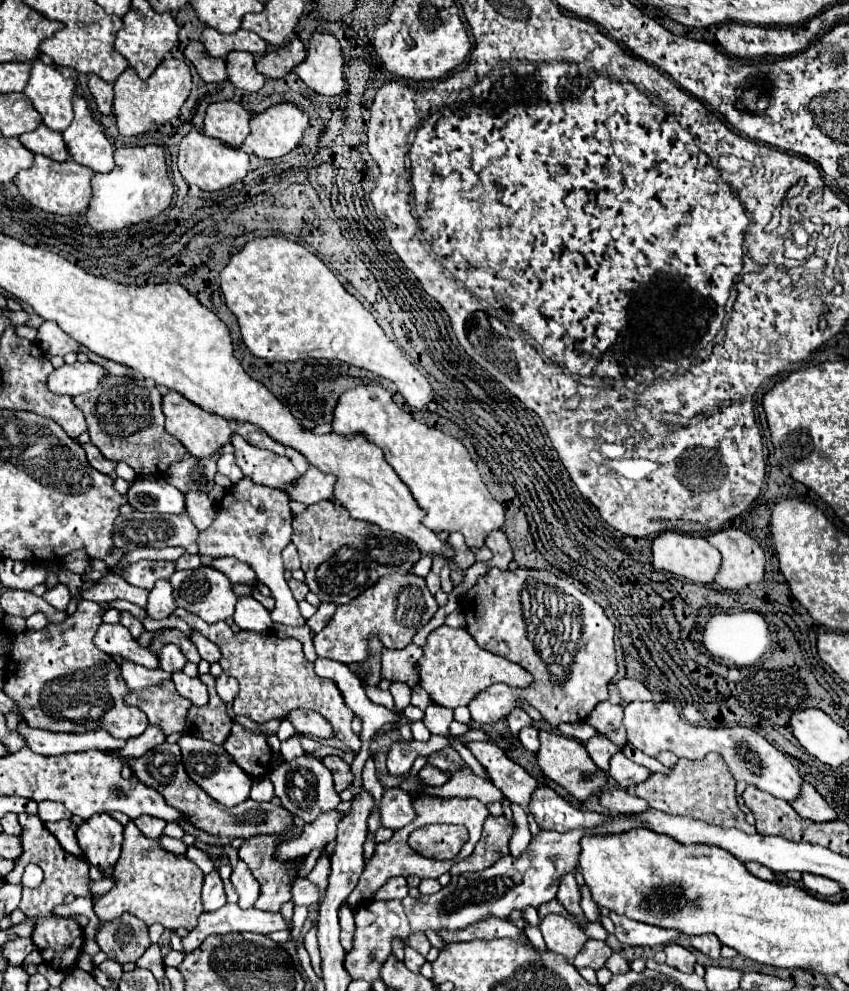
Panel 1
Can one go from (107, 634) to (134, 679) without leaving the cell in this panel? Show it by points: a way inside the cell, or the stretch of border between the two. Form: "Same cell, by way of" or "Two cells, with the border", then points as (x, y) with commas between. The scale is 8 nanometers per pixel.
Two cells, with the border (124, 658), (133, 660), (135, 663), (143, 665), (143, 667), (146, 667), (150, 670), (159, 670), (161, 668)

